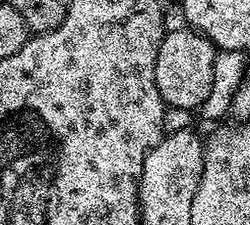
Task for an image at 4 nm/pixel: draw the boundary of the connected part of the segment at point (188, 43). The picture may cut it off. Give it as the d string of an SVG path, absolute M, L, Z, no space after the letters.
M180 25L177 31L169 30L158 45L158 61L154 61L154 81L158 85L158 93L169 108L195 112L200 109L213 88L214 61L218 49L201 31L194 31L187 25Z

